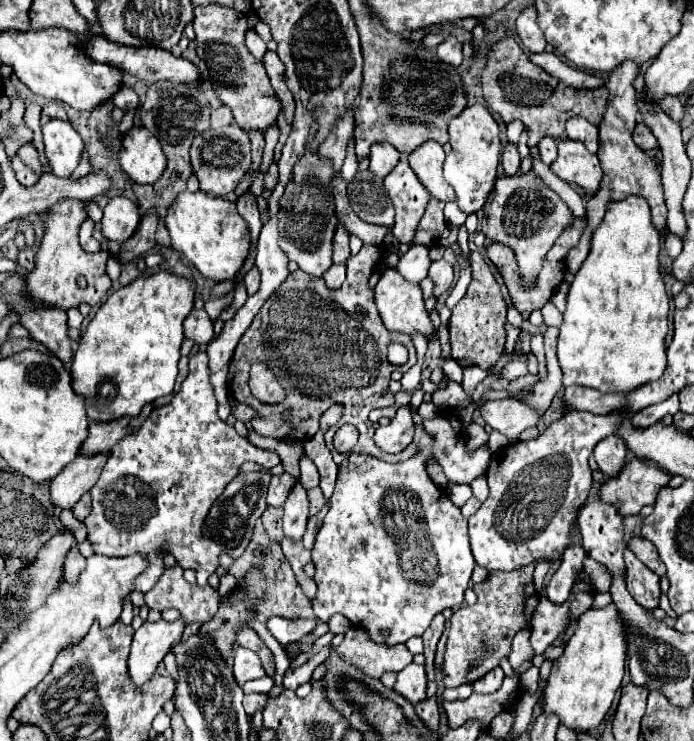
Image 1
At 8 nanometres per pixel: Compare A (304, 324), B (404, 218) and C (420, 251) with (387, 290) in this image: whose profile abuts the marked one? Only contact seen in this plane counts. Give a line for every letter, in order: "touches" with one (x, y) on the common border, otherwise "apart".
A: touches (381, 318)
B: apart
C: touches (404, 278)

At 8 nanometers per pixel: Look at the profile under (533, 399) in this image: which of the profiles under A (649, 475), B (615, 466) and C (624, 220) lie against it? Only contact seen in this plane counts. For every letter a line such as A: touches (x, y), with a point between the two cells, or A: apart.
A: apart
B: apart
C: touches (557, 358)

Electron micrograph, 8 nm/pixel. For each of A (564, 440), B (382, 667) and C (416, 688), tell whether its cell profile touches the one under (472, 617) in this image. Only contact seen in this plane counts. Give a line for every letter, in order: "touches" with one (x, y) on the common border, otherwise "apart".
A: touches (515, 569)
B: apart
C: apart

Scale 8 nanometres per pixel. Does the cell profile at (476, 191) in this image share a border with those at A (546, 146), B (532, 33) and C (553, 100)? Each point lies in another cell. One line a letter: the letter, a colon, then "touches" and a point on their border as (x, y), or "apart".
A: apart
B: apart
C: touches (490, 109)

